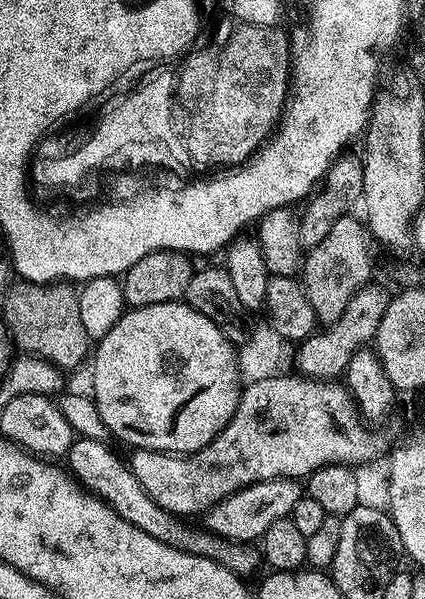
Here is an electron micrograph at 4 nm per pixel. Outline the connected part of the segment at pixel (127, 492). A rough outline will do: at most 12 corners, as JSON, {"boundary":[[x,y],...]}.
{"boundary":[[98,438],[75,439],[69,475],[124,522],[233,572],[247,545],[182,534],[129,463]]}

